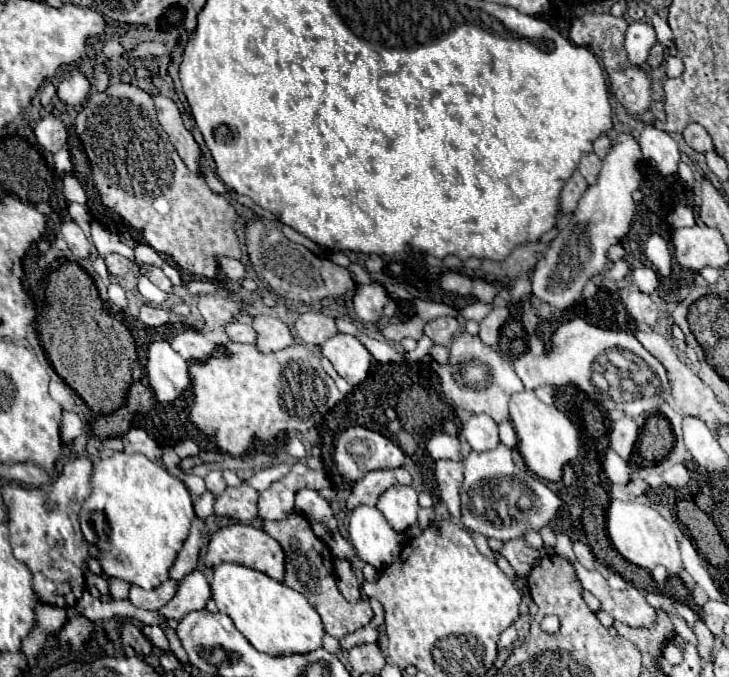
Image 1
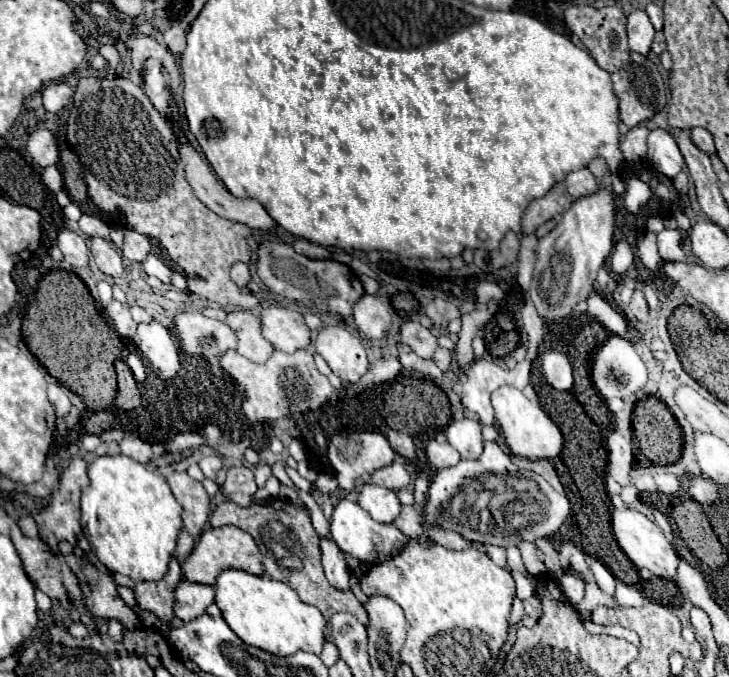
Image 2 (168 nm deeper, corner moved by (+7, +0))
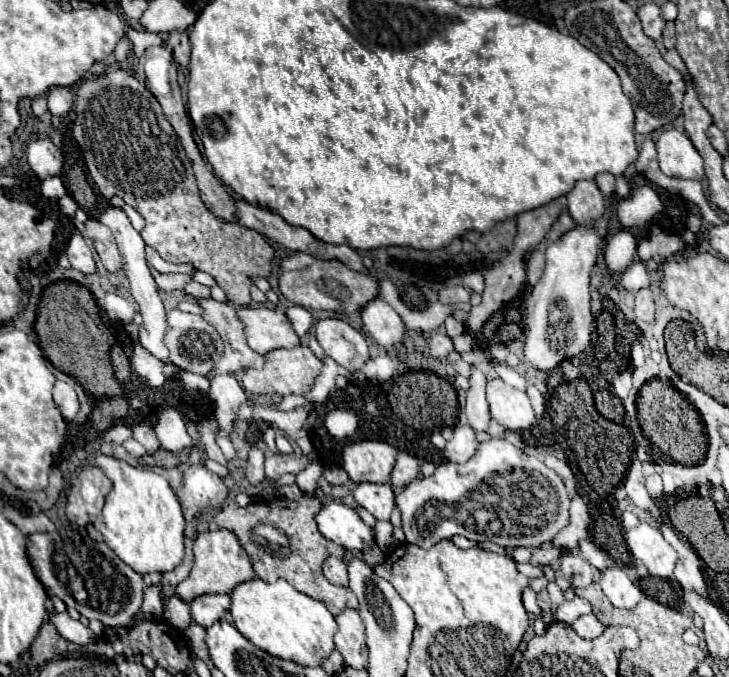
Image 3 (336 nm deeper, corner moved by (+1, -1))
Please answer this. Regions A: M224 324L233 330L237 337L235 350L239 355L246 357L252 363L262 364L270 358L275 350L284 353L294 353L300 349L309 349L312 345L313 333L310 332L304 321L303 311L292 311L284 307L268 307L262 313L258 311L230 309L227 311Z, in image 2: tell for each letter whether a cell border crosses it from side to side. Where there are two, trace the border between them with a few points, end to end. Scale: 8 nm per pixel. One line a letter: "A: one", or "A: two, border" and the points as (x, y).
A: two, border (257, 313), (256, 316), (260, 323), (261, 334), (274, 350)

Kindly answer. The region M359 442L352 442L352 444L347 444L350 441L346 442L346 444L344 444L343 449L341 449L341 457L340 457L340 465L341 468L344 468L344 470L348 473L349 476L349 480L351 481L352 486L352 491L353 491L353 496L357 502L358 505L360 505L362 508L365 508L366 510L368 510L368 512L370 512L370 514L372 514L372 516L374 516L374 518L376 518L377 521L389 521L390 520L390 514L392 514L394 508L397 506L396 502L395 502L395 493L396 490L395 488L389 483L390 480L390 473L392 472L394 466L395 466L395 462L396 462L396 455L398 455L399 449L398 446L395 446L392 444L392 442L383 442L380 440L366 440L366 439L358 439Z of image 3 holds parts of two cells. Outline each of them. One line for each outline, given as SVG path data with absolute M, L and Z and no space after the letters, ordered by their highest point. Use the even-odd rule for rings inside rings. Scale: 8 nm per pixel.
M361 438L358 441L347 444L348 441L341 449L340 465L348 473L351 484L389 483L400 448L392 442Z
M361 482L353 484L353 496L358 505L365 508L377 521L389 521L397 506L395 488L390 483Z

